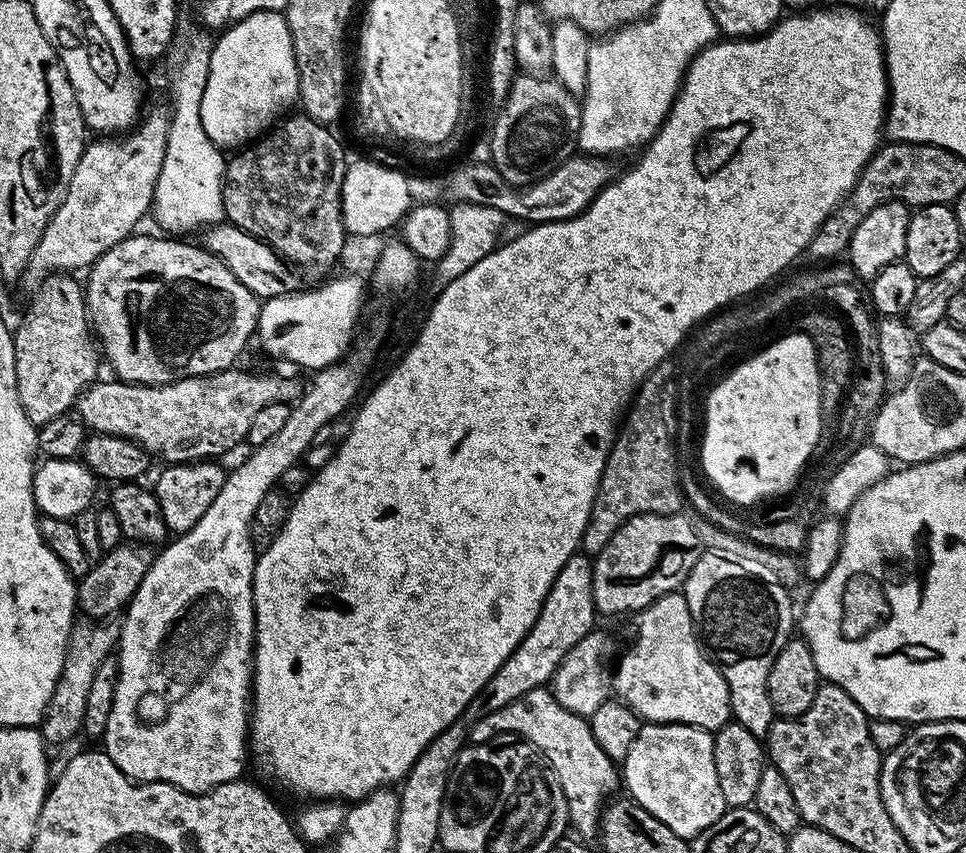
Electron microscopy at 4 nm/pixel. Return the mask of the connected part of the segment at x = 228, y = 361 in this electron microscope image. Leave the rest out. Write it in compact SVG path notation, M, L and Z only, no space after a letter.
M133 234L127 236L122 242L118 242L110 250L106 250L87 269L88 284L86 280L86 299L88 302L88 314L91 325L94 327L95 335L102 345L103 355L112 363L112 368L117 377L126 384L168 384L171 380L185 380L187 376L212 376L215 372L225 372L228 368L237 363L236 359L244 352L244 347L248 344L248 339L253 339L260 322L261 301L230 270L218 259L213 252L207 252L203 246L197 243L187 244L184 238L165 238L163 235L140 236Z

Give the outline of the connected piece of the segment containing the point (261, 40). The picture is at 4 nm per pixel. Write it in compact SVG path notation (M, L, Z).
M255 12L225 27L219 36L220 41L212 44L208 81L202 94L202 127L217 148L239 150L263 136L291 104L297 103L300 71L281 13Z

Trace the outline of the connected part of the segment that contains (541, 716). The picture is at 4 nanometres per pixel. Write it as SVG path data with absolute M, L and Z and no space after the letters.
M547 687L530 690L530 694L522 694L518 702L510 702L510 706L502 706L502 710L494 710L494 714L486 714L474 726L470 740L472 744L487 744L493 739L495 732L513 732L513 737L527 742L548 762L548 767L558 778L562 786L562 794L568 807L568 823L577 837L596 836L601 813L608 804L612 791L622 784L622 772L617 761L611 760L598 746L594 734L590 730L585 717L566 710L556 701L556 695Z

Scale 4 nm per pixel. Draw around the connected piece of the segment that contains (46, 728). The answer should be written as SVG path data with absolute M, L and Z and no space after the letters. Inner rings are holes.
M80 618L73 623L62 662L62 674L58 678L58 686L38 725L45 745L71 744L77 739L76 735L78 737L81 735L86 718L86 697L90 686L94 683L94 678L104 659L117 651L120 639L119 627L100 628L100 624L101 621L96 618Z

